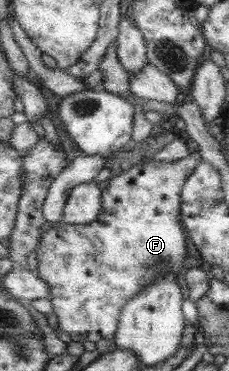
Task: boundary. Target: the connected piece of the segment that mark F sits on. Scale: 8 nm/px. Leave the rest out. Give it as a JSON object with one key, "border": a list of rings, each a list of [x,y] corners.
{"border":[[[192,152],[190,156],[173,162],[142,161],[140,164],[132,165],[129,170],[123,171],[118,175],[113,175],[108,181],[108,186],[103,189],[103,211],[100,212],[99,219],[91,221],[89,224],[69,224],[60,222],[54,227],[46,227],[40,239],[39,251],[37,252],[38,268],[36,272],[39,277],[46,281],[50,286],[51,292],[47,299],[52,303],[53,313],[58,317],[59,329],[66,331],[73,341],[92,341],[98,343],[102,339],[115,339],[120,323],[120,316],[124,306],[136,295],[145,291],[146,286],[160,280],[165,273],[184,273],[182,270],[186,259],[188,259],[188,249],[186,249],[186,233],[182,229],[183,187],[193,169],[196,169],[204,158],[198,152]]]}

